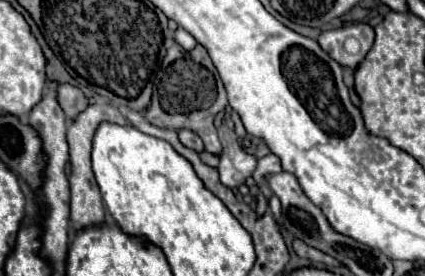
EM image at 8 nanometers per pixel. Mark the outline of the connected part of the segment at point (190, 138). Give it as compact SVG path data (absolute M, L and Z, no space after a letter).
M181 129L181 131L179 131L179 139L181 139L181 143L183 143L185 147L189 147L189 149L193 149L193 151L197 151L197 153L203 151L203 141L201 141L201 137L199 137L197 133L193 133L193 131L189 131L189 129Z

